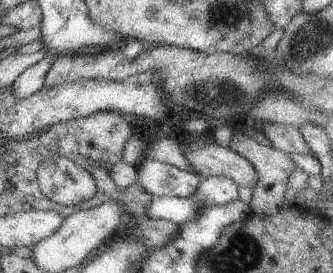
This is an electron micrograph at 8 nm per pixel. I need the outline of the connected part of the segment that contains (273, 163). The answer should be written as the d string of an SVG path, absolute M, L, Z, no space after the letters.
M235 132L231 138L230 149L245 157L258 172L258 182L254 187L253 197L251 197L251 209L254 214L275 215L275 213L283 207L285 192L288 189L289 176L299 169L295 165L295 161L291 159L291 155L272 147L271 145L261 145L254 141L249 135Z

